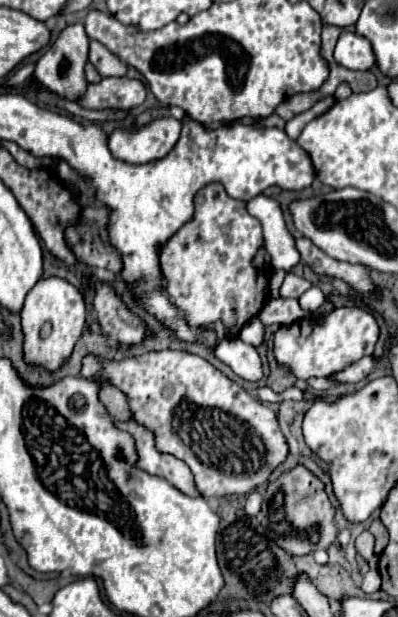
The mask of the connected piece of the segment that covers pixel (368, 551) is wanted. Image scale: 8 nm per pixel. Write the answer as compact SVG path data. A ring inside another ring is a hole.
M364 530L360 534L360 554L364 556L364 560L370 564L370 568L376 568L378 564L378 556L374 554L374 538L368 530Z

